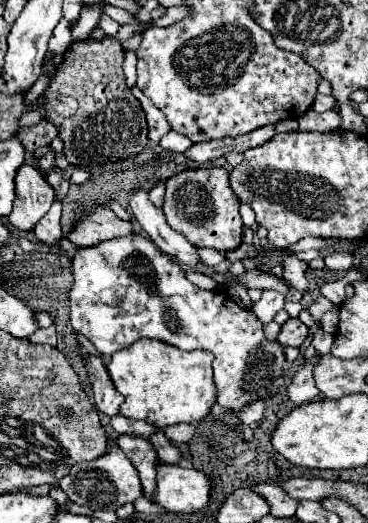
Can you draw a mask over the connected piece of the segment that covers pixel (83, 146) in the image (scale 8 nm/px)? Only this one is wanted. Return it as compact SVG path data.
M104 37L102 41L72 43L64 53L64 63L56 67L56 79L46 91L46 111L48 111L46 119L58 127L60 139L64 141L64 155L76 169L94 171L110 163L132 161L136 155L144 151L148 143L146 117L140 107L140 101L132 95L132 91L124 83L122 59L124 59L122 45L114 37Z

